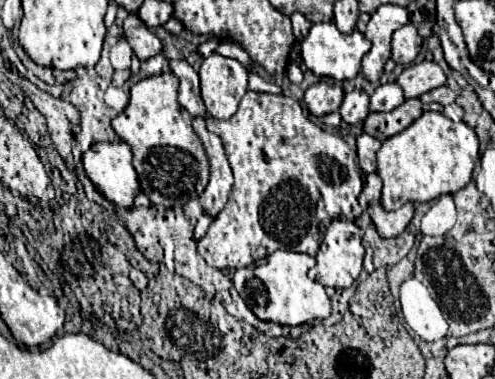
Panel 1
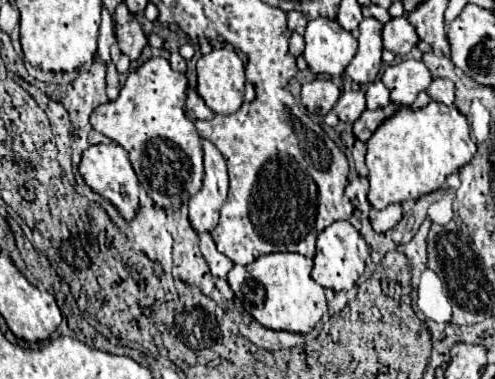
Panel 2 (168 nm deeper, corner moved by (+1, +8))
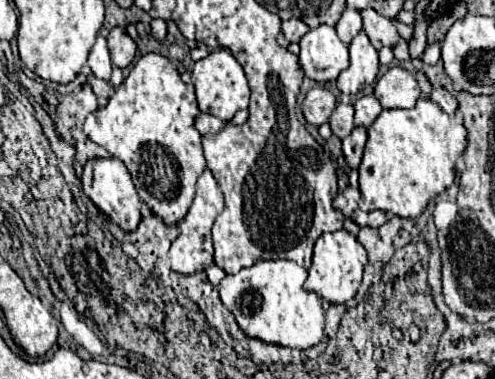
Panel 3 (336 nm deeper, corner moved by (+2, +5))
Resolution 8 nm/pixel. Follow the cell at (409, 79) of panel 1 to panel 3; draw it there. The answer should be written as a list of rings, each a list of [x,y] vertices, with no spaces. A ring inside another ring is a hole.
[[[391,67],[381,75],[375,85],[375,97],[383,105],[383,109],[409,109],[415,107],[421,91],[413,73],[403,67]]]

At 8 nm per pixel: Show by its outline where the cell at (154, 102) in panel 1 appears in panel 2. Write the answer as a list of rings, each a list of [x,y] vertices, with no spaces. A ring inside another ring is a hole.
[[[150,58],[132,70],[116,100],[90,114],[96,132],[120,144],[132,162],[140,186],[152,200],[190,200],[202,188],[202,144],[192,118],[186,114],[188,80],[174,72],[166,58]]]

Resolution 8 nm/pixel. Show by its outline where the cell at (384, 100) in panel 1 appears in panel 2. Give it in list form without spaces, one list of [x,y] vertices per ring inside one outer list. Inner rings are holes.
[[[380,80],[372,82],[368,86],[368,90],[366,90],[366,108],[368,110],[378,110],[378,108],[384,108],[388,104],[390,104],[388,88]]]

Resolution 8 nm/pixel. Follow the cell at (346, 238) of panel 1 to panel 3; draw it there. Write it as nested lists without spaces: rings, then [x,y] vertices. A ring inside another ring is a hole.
[[[345,229],[325,233],[315,243],[313,265],[309,269],[305,289],[315,291],[317,295],[327,299],[329,303],[345,303],[357,293],[365,265],[367,265],[367,251],[365,251],[365,247],[361,247],[357,237],[353,237]]]

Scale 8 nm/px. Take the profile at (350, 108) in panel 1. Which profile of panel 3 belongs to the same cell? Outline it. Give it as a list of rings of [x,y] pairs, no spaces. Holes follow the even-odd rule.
[[[339,103],[335,107],[331,119],[329,119],[331,129],[333,129],[333,135],[337,135],[339,139],[345,139],[351,133],[351,129],[355,127],[353,115],[355,115],[355,111],[353,111],[353,105],[351,103]]]

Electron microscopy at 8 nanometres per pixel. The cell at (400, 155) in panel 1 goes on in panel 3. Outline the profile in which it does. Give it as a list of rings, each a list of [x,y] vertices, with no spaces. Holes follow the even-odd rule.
[[[419,99],[413,109],[381,111],[367,133],[369,139],[359,165],[359,208],[381,209],[399,217],[421,215],[427,203],[455,181],[455,161],[467,149],[465,125],[425,99]]]

